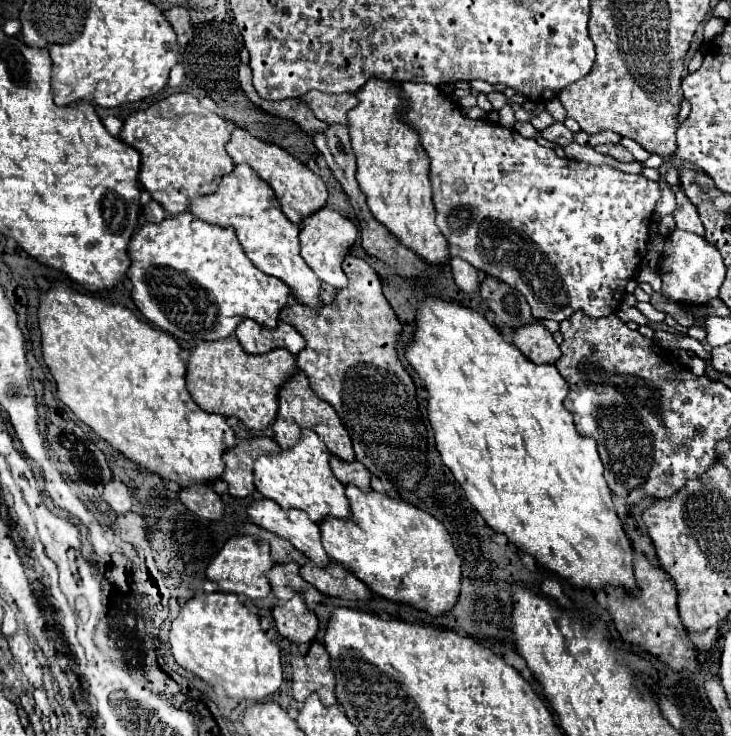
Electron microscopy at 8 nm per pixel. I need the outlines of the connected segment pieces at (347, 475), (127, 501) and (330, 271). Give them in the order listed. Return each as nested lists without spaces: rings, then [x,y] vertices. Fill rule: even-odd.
[[[332,455],[330,465],[332,465],[332,471],[338,477],[338,481],[342,481],[344,485],[354,483],[360,489],[370,489],[370,473],[360,461],[352,461],[352,463],[338,461],[338,457]]]
[[[110,481],[110,483],[106,483],[104,501],[106,501],[116,513],[126,513],[126,511],[130,511],[130,507],[132,507],[130,489],[128,489],[122,481]]]
[[[322,207],[318,211],[314,211],[312,215],[302,217],[300,223],[300,247],[302,247],[302,257],[308,263],[308,267],[316,273],[318,279],[330,283],[334,289],[342,289],[346,287],[346,275],[342,271],[342,259],[348,253],[350,245],[356,241],[356,233],[358,229],[354,227],[354,223],[346,217],[342,217],[338,211],[330,209],[330,207]]]

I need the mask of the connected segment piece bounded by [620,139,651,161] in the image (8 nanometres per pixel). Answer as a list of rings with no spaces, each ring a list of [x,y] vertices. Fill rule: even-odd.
[[[622,139],[620,143],[622,143],[622,145],[624,145],[632,155],[634,155],[636,161],[648,159],[651,155],[643,147],[640,147],[636,141],[632,141],[632,139]]]

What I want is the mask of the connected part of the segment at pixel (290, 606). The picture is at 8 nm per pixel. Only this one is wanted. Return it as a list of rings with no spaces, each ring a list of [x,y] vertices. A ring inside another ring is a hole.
[[[290,599],[284,605],[276,605],[270,613],[276,621],[276,629],[280,631],[280,635],[296,643],[298,649],[306,653],[310,641],[316,637],[318,631],[318,619],[306,607],[306,603],[294,603],[294,599]]]

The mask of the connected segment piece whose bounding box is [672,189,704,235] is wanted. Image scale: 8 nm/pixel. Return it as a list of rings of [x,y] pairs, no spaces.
[[[682,189],[676,191],[676,201],[678,201],[678,207],[672,213],[676,219],[676,227],[690,231],[690,233],[696,233],[696,235],[704,235],[704,225],[700,221],[696,205],[690,203],[690,199],[686,197],[686,193]]]

